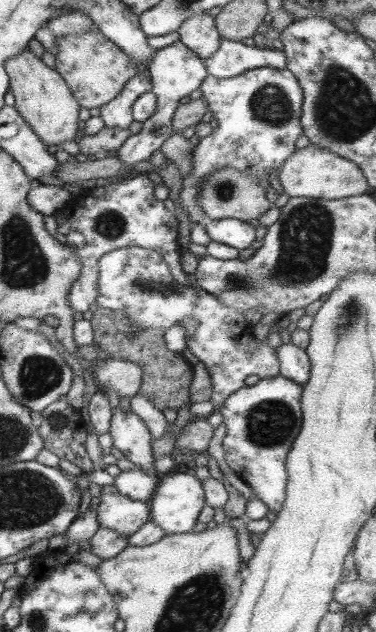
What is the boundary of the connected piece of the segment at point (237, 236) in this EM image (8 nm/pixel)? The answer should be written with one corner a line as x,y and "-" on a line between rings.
239,219
206,220
205,231
210,241
241,250
250,247
255,239
254,227

